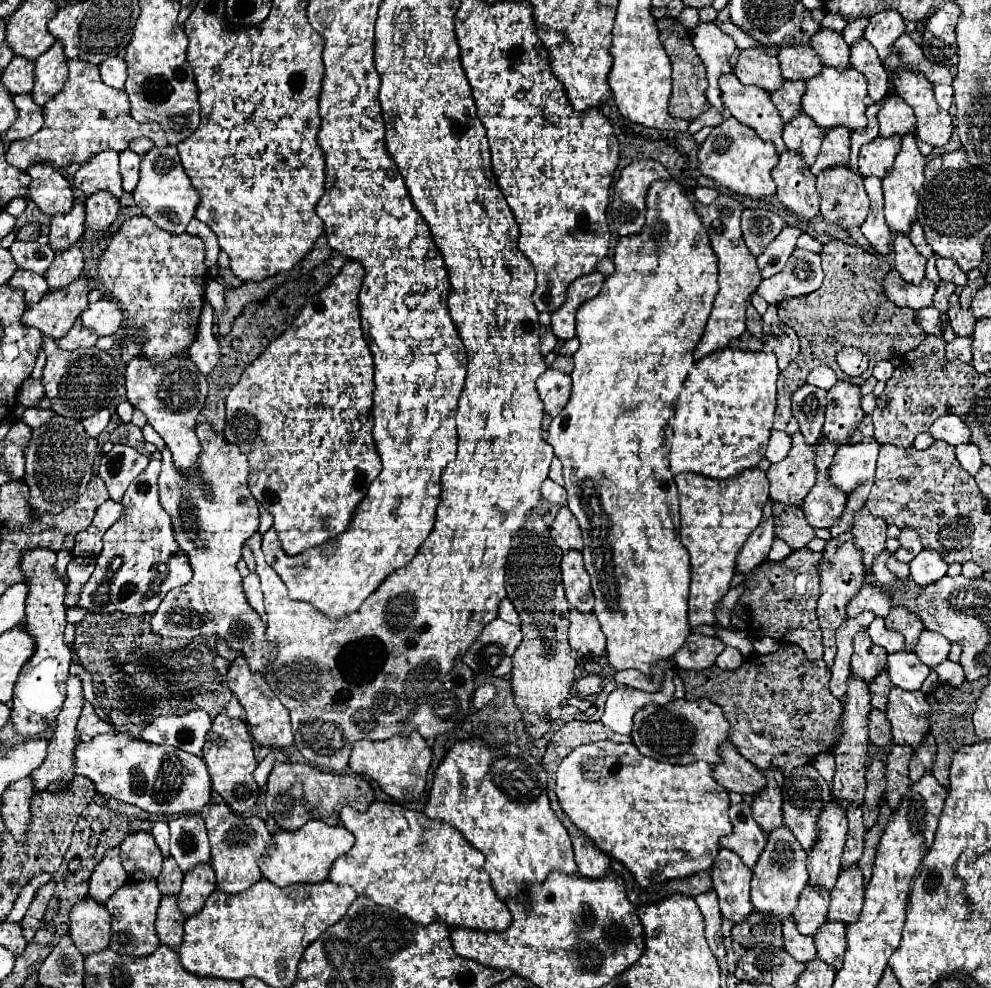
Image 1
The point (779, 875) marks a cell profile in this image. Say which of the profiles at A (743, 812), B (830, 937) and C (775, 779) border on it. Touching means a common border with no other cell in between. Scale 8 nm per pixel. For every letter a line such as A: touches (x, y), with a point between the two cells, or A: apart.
A: touches (761, 853)
B: apart
C: touches (775, 829)

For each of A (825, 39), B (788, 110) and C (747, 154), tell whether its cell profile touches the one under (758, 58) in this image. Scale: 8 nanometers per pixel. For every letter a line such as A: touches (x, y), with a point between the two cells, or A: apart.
A: apart
B: touches (778, 88)
C: apart

